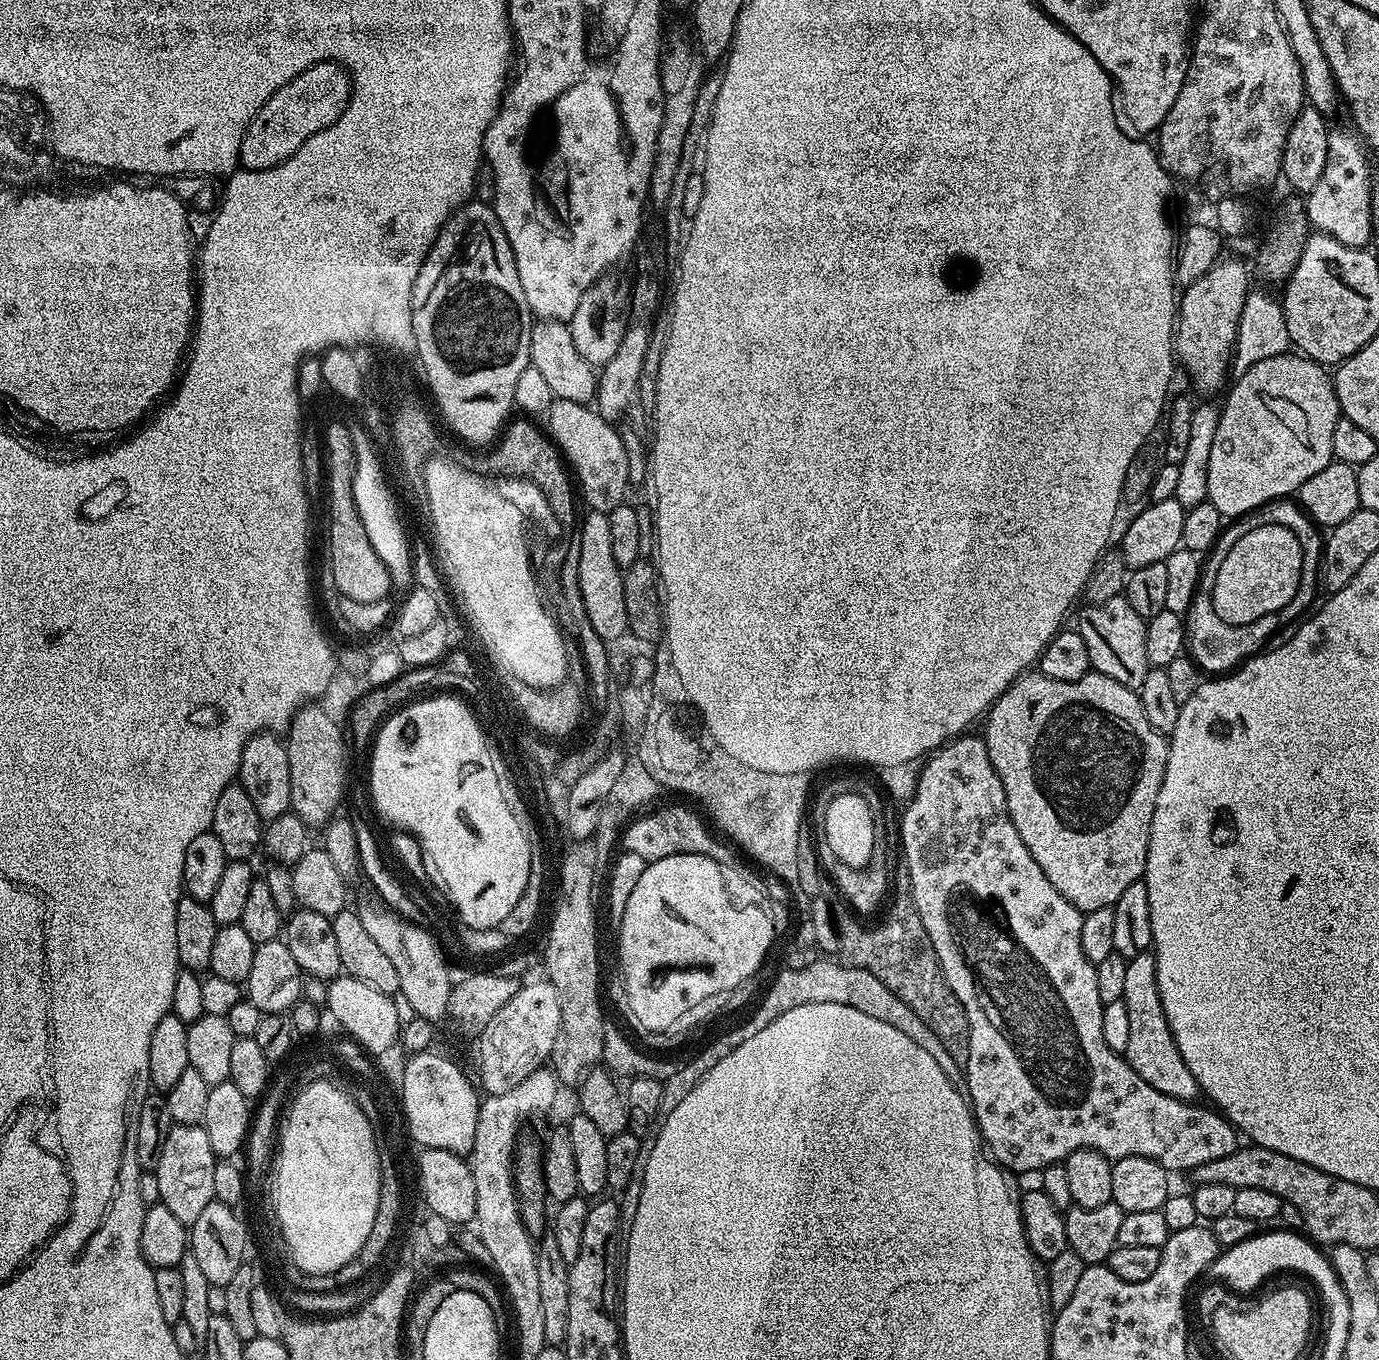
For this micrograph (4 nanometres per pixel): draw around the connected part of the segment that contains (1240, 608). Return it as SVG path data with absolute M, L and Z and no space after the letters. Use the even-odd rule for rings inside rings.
M1260 528L1260 532L1244 536L1244 540L1232 548L1232 556L1224 560L1224 568L1220 568L1220 580L1216 584L1216 612L1220 612L1224 620L1252 620L1252 616L1260 616L1260 612L1272 612L1272 608L1280 608L1280 604L1292 596L1299 573L1300 548L1296 548L1296 540L1292 540L1284 528Z

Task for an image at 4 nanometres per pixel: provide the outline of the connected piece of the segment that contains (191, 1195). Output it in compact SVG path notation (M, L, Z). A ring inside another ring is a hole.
M173 1124L166 1134L166 1146L162 1146L162 1158L155 1168L158 1178L160 1201L178 1217L178 1222L191 1225L214 1199L214 1166L218 1162L216 1151L210 1146L210 1138L200 1124Z

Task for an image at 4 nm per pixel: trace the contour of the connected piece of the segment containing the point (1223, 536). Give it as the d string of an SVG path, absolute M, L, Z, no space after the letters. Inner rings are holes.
M1232 527L1221 531L1214 551L1207 557L1200 573L1200 584L1192 599L1192 605L1186 613L1186 648L1196 665L1208 674L1227 674L1245 660L1257 655L1267 645L1269 638L1280 628L1276 620L1260 620L1260 624L1252 624L1252 628L1228 628L1228 624L1220 624L1216 616L1212 616L1212 604L1208 604L1208 588L1212 588L1212 576L1216 576L1216 568L1220 568L1220 556L1224 556L1224 548L1232 544Z

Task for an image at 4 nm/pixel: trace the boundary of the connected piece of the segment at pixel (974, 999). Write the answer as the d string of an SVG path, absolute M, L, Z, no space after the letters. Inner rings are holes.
M972 734L953 739L923 761L916 793L907 801L905 808L908 809L900 820L900 840L904 843L904 860L908 863L906 880L912 885L914 906L918 906L918 914L922 914L922 926L926 926L926 934L936 952L946 982L965 1007L966 1017L969 1018L966 1096L970 1101L972 1115L976 1117L976 1127L980 1129L980 1139L986 1145L991 1159L999 1164L1001 1169L1015 1174L1022 1170L1045 1169L1052 1164L1063 1162L1070 1154L1074 1154L1074 1150L1093 1148L1113 1162L1131 1156L1150 1158L1168 1169L1169 1173L1176 1174L1184 1171L1187 1173L1206 1162L1214 1162L1217 1158L1226 1158L1226 1154L1234 1154L1236 1149L1241 1147L1241 1137L1237 1129L1233 1128L1230 1121L1219 1111L1211 1107L1199 1108L1199 1103L1179 1100L1170 1094L1162 1094L1162 1090L1154 1090L1150 1082L1142 1082L1142 1078L1134 1074L1134 1070L1121 1053L1110 1050L1110 1046L1106 1044L1106 1037L1102 1034L1105 1004L1098 998L1096 965L1082 952L1084 913L1070 902L1066 902L1066 898L1062 898L1062 894L1058 894L1058 890L1050 886L1050 878L1042 874L1042 866L1038 866L1038 862L1034 862L1034 854L1026 850L1026 842L1018 838L1018 830L1014 830L1014 822L1006 806L1006 790L1002 786L1002 778L990 762L983 739L979 735L968 735Z

